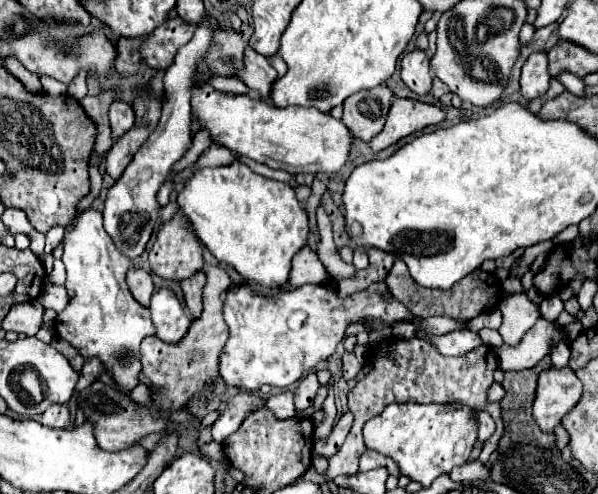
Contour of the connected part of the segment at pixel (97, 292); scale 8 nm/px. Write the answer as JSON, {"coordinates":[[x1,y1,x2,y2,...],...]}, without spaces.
{"coordinates":[[95,206,77,210,75,218,67,226,63,238,63,264,67,268,65,288,73,292,73,298,57,316,55,330,59,338,71,342,83,358,97,356,105,364,107,372,117,380,119,390,129,394,129,390,139,382,139,344,145,336,155,334,155,328,149,308,141,306,125,284,129,260,115,248,111,236,107,236,103,214]]}

